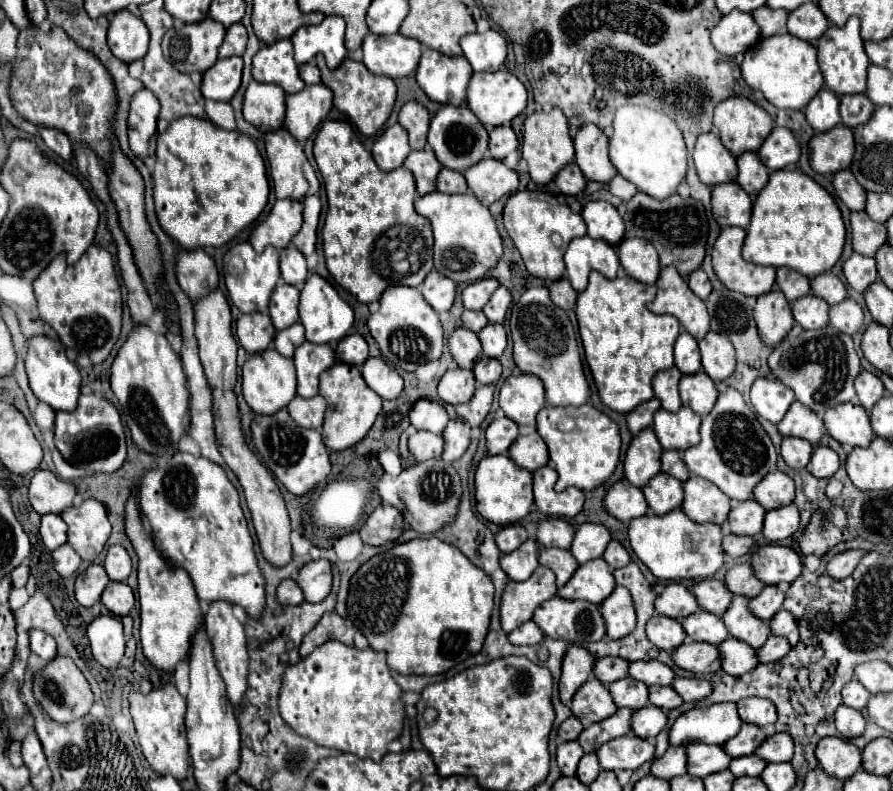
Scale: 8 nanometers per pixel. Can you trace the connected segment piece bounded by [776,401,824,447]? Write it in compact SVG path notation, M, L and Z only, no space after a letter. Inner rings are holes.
M794 401L788 415L776 425L776 429L782 437L800 437L816 447L824 433L824 423L814 411L808 411L808 407Z

